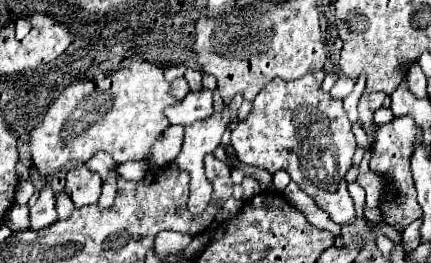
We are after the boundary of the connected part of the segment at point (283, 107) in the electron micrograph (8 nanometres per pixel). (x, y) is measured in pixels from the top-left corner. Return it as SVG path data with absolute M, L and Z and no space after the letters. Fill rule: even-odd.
M313 70L299 80L273 80L253 100L251 114L231 132L231 146L245 164L267 172L287 170L291 180L315 200L337 224L349 224L355 218L355 204L347 192L345 172L351 168L355 136L345 114L343 102L321 90L323 70Z

